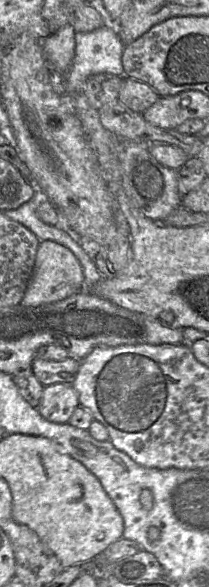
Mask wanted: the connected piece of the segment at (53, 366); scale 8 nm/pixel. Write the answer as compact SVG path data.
M37 357L33 361L31 369L43 386L56 383L72 384L80 363L81 360L74 357L68 357L63 361L48 361Z

